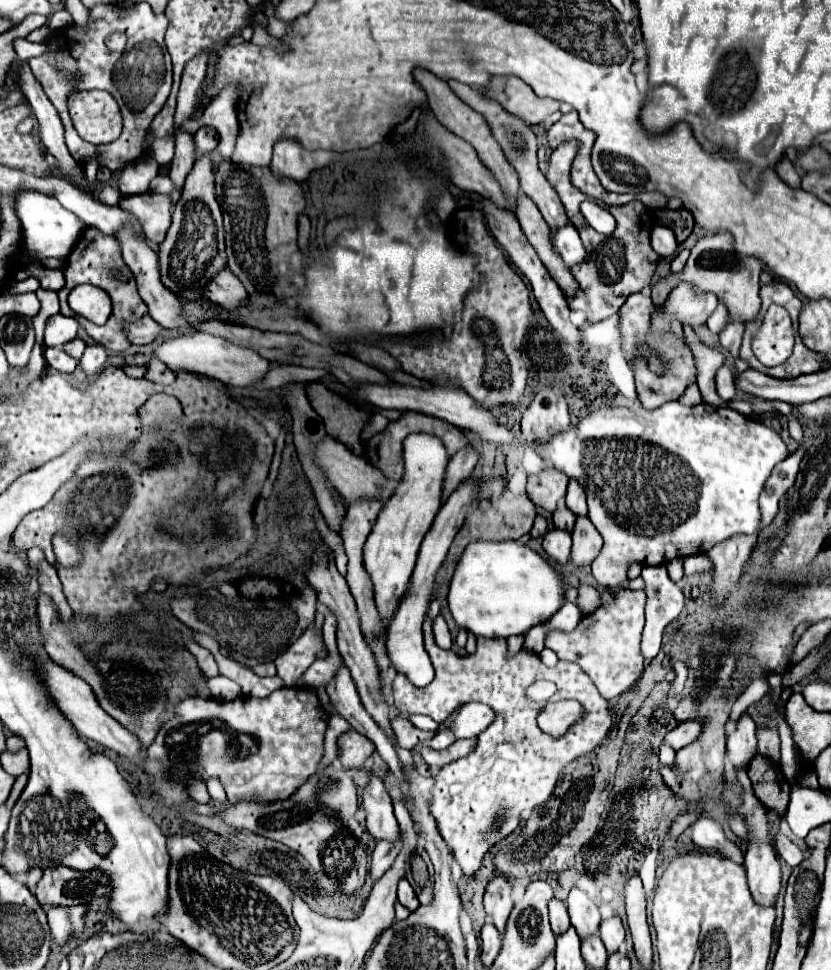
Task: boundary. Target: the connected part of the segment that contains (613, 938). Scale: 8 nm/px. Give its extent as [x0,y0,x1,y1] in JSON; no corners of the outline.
[599,916,625,954]

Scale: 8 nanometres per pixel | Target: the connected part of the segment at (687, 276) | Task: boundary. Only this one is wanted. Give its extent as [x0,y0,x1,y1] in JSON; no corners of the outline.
[653,232,761,322]

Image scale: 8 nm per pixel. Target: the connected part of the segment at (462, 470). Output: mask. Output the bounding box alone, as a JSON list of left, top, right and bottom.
[443,448,479,500]

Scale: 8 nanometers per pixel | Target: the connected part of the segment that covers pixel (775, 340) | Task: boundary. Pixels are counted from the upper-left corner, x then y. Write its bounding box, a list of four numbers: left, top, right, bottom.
[753,304,793,366]

